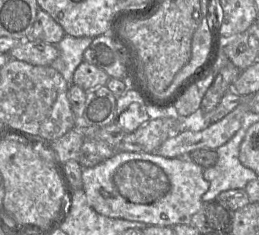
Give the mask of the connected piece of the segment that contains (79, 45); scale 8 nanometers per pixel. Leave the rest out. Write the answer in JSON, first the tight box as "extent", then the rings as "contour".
{"extent":[50,35,93,85],"contour":[[[65,35],[57,44],[59,55],[50,66],[61,73],[69,85],[73,84],[73,74],[76,68],[84,61],[84,51],[93,39],[91,37]]]}

